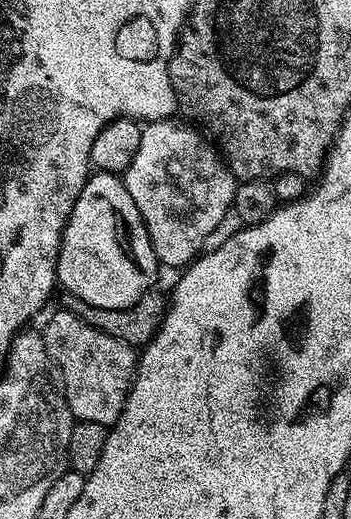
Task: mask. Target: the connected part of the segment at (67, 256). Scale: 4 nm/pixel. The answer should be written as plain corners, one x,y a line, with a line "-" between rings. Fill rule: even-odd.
93,171
64,227
56,263
59,287
95,308
122,310
134,306
155,285
156,268
158,261
150,234
123,179
115,172

